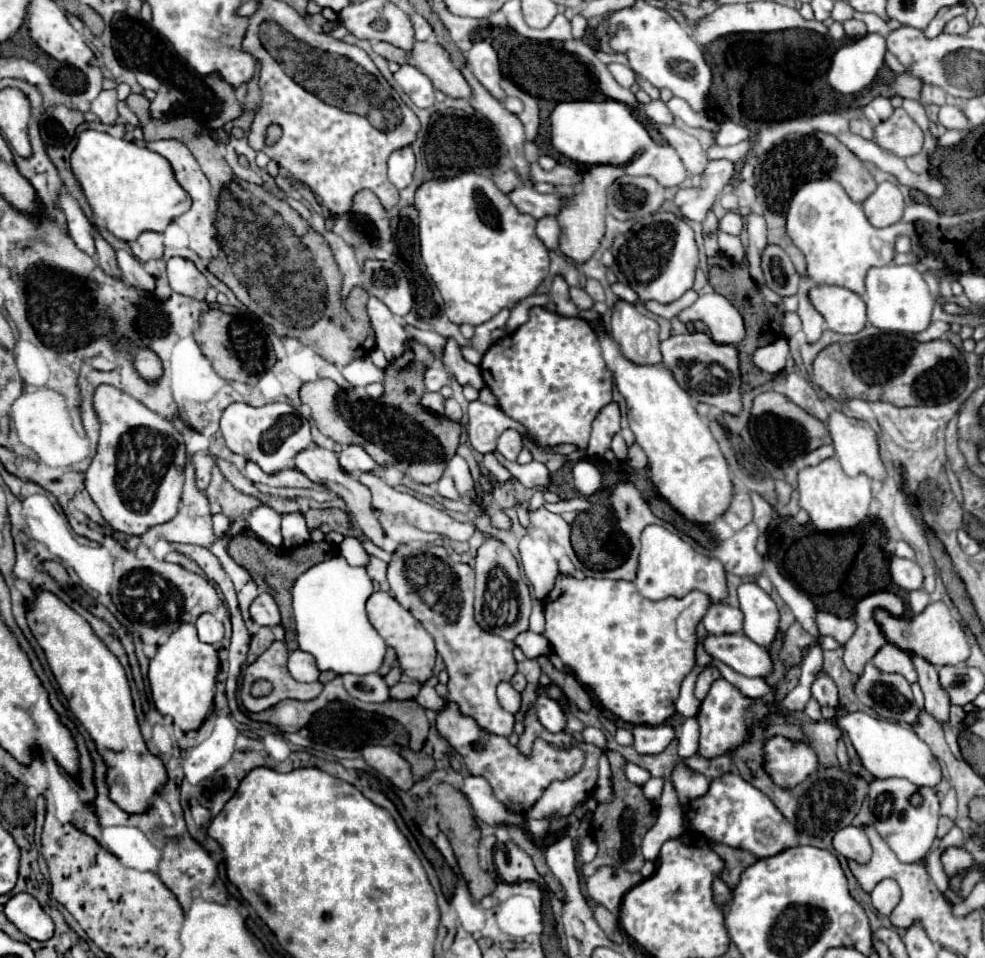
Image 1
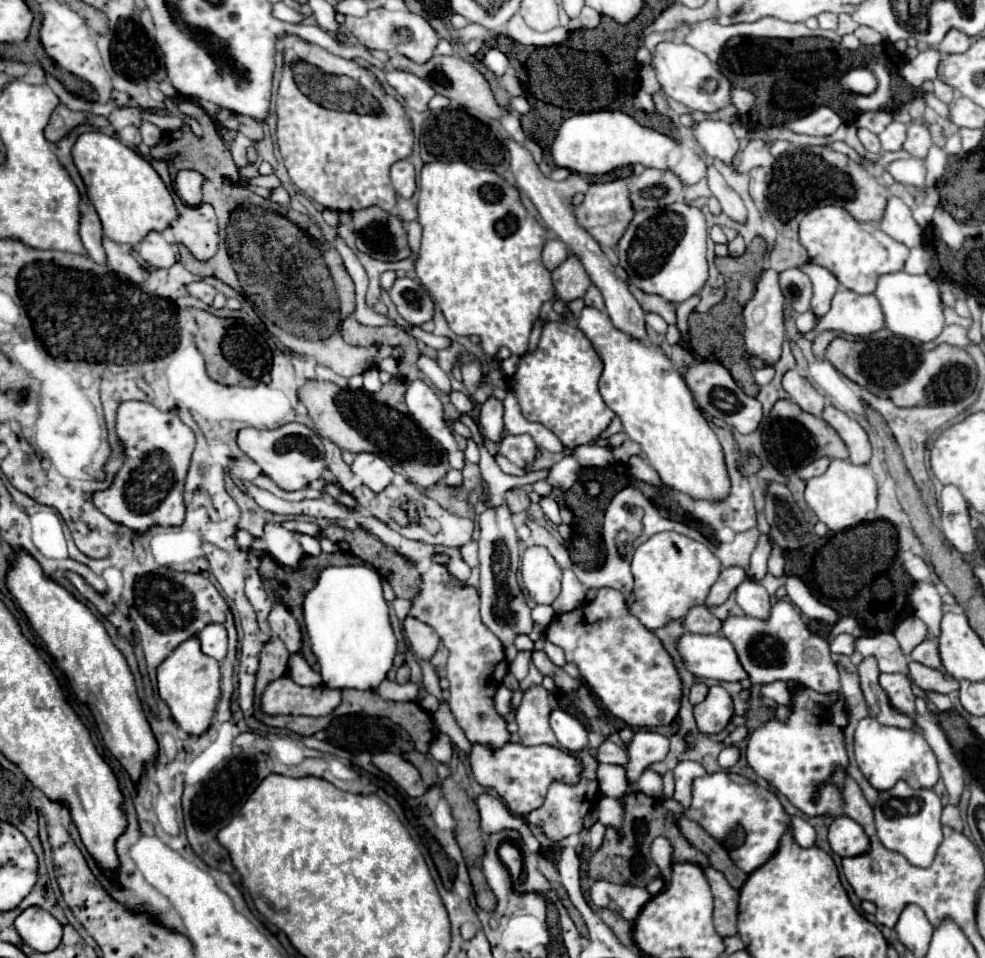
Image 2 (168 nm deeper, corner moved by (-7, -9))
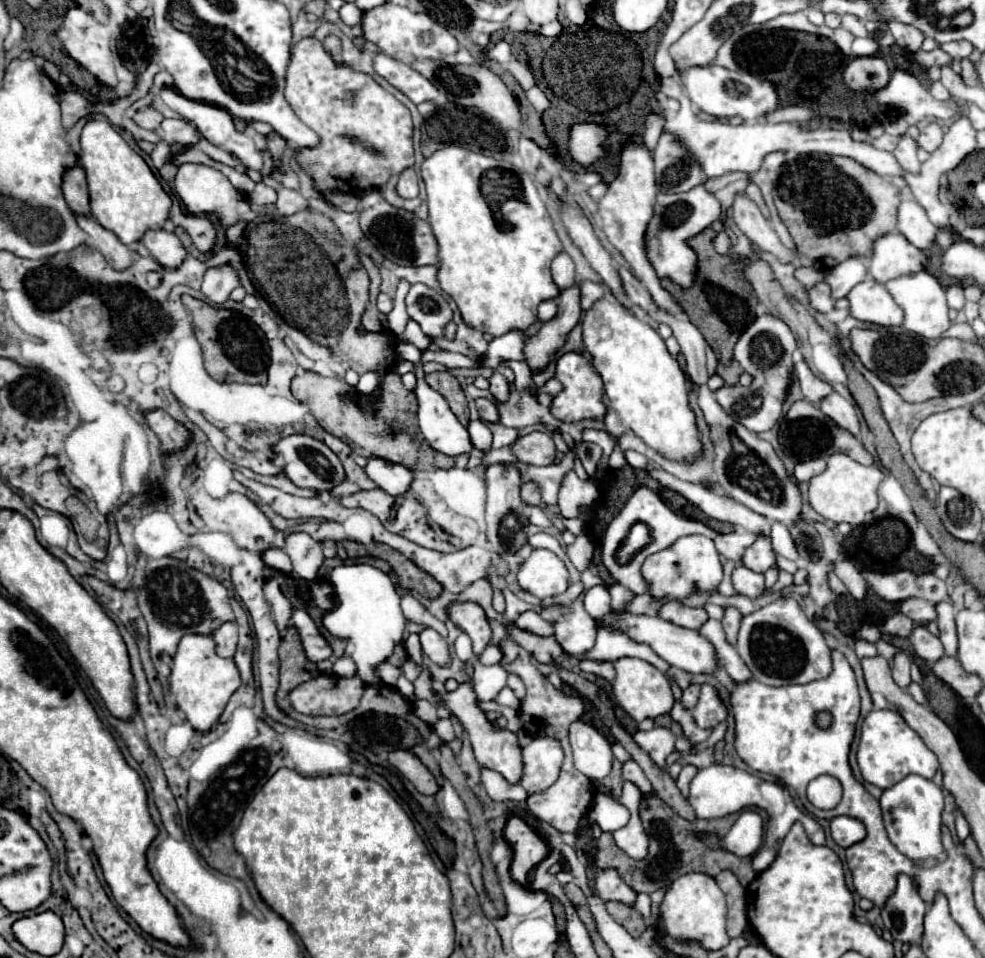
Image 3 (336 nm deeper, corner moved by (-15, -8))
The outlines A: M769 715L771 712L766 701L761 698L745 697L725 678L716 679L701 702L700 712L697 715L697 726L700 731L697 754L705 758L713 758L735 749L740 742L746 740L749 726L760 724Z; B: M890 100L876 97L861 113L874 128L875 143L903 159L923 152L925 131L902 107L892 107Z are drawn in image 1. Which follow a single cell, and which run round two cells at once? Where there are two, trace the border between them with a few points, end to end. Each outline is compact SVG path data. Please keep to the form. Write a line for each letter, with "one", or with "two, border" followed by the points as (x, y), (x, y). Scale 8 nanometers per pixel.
A: one
B: two, border (894, 108), (888, 118), (874, 128)

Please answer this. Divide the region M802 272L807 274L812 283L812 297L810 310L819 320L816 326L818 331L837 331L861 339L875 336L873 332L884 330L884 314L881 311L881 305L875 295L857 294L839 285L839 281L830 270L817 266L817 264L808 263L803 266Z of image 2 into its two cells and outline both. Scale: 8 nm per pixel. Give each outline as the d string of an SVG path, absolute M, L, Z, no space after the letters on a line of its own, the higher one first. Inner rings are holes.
M813 263L803 266L802 272L807 274L812 283L810 310L821 321L830 310L832 298L840 289L839 281L830 270Z
M840 287L831 301L830 310L816 326L818 331L837 331L861 339L884 330L884 314L875 295L857 294Z

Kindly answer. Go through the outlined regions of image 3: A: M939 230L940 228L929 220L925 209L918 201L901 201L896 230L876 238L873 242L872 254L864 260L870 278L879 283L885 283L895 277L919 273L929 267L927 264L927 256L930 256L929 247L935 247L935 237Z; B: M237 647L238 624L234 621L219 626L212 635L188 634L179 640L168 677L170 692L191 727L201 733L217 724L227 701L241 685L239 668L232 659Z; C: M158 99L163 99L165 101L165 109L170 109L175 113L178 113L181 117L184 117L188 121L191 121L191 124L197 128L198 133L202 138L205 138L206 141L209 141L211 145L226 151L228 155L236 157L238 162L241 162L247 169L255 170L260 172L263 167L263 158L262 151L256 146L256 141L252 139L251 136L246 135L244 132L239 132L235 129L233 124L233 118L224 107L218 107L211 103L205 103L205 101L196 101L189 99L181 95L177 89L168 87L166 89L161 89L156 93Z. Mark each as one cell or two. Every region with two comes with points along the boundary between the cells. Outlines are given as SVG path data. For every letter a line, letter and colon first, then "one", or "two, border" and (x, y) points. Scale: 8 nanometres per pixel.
A: two, border (895, 230), (900, 232), (916, 247), (928, 253)
B: two, border (210, 635), (215, 643), (215, 651), (221, 656), (231, 658)
C: one

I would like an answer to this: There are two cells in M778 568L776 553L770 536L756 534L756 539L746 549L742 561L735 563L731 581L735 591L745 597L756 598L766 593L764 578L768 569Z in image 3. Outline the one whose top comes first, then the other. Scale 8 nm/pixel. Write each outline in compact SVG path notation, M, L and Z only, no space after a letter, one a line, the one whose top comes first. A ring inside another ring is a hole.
M756 534L755 541L743 554L742 562L752 571L763 573L764 575L768 569L772 567L778 568L776 553L773 549L770 536Z
M742 561L735 563L731 581L735 591L745 597L756 598L766 593L764 586L765 575L747 568Z

